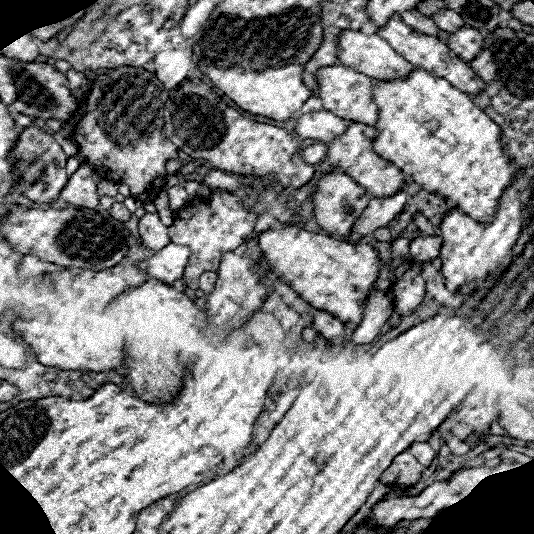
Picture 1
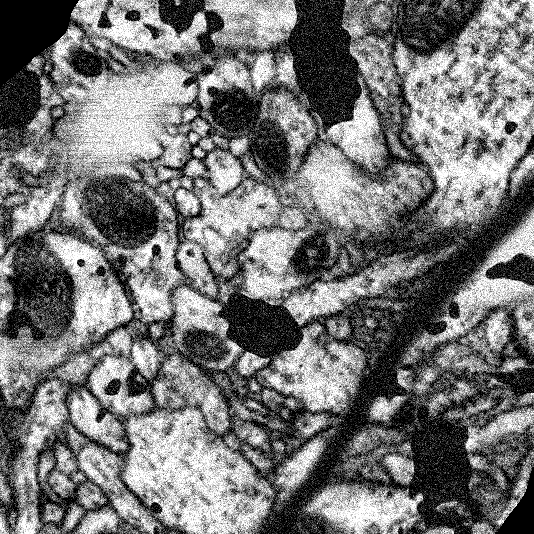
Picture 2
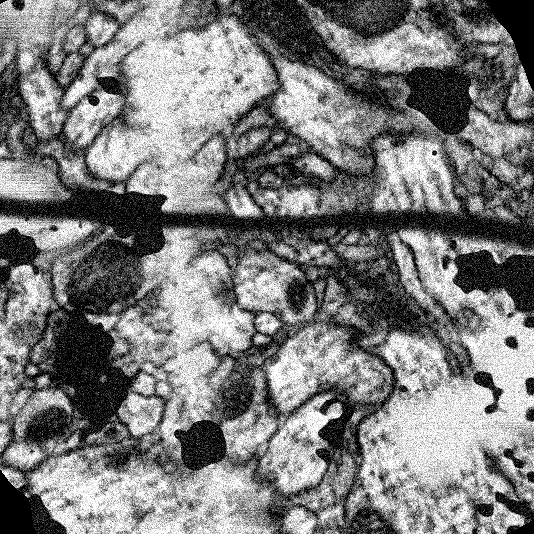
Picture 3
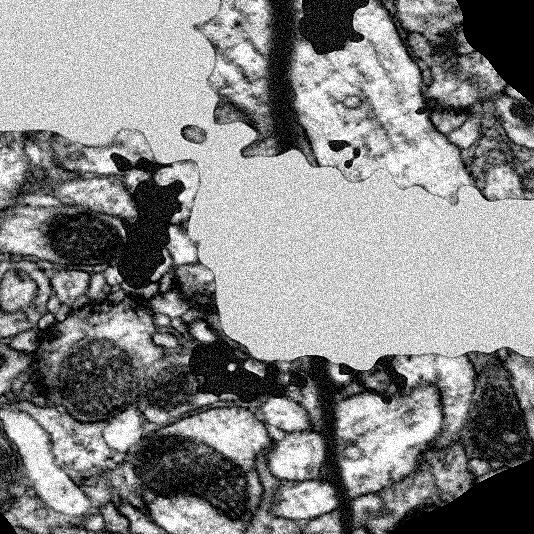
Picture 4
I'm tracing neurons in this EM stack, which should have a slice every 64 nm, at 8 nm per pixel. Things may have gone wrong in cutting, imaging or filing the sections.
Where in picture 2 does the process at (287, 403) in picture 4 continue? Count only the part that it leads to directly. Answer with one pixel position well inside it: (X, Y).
(143, 356)

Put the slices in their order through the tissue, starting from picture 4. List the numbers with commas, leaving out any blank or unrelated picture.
4, 1, 3, 2

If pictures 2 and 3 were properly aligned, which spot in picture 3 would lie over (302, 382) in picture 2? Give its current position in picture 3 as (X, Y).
(296, 201)

